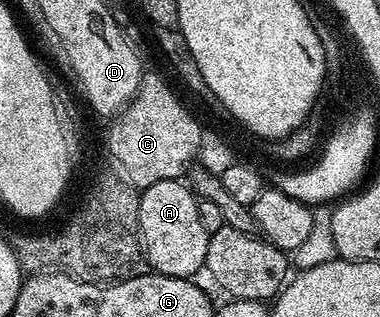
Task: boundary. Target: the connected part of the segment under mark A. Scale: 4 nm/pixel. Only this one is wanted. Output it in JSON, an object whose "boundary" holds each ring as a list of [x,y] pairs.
{"boundary":[[[183,179],[179,180],[163,180],[162,182],[154,182],[154,186],[143,189],[140,192],[140,243],[143,244],[143,254],[146,257],[146,264],[153,272],[161,272],[164,276],[173,276],[174,278],[182,278],[183,280],[195,277],[195,272],[198,273],[203,269],[206,262],[206,246],[208,245],[209,232],[206,230],[206,226],[202,226],[202,218],[198,218],[198,206],[196,205],[198,196],[195,191],[192,192],[184,185]]]}

